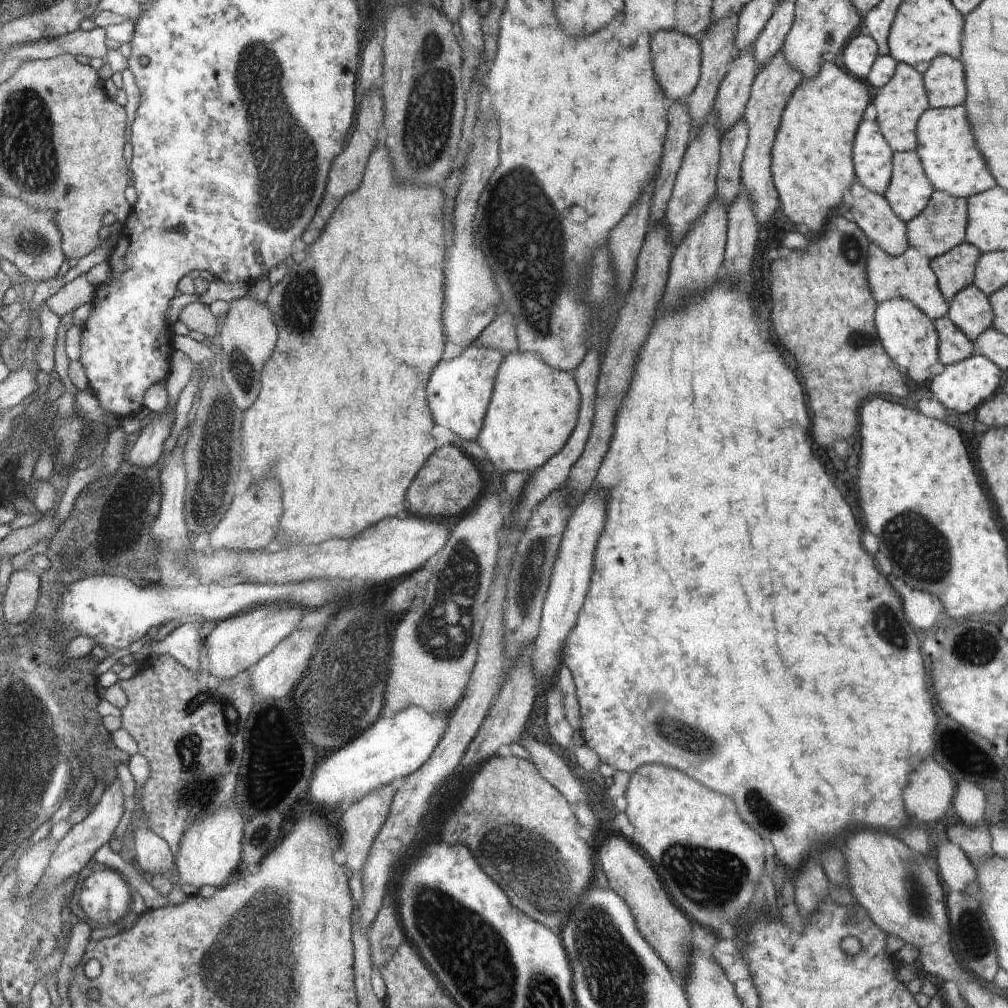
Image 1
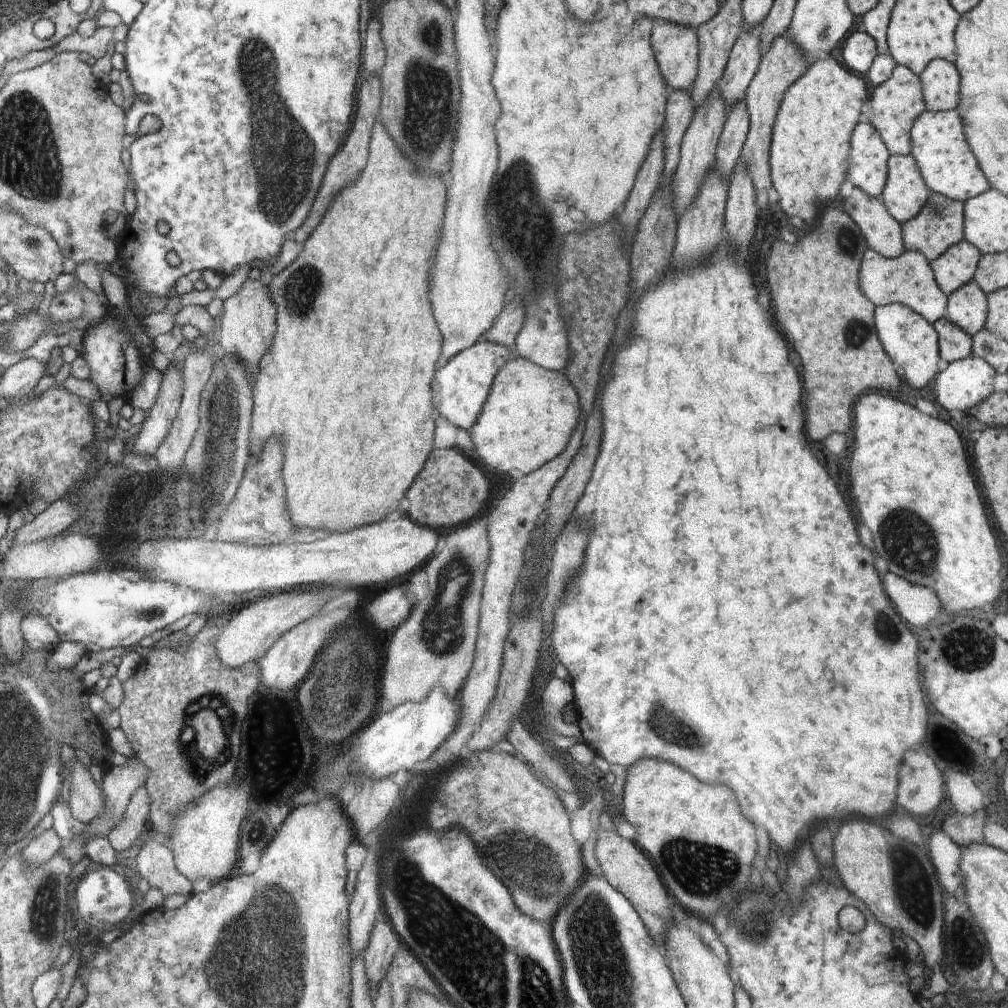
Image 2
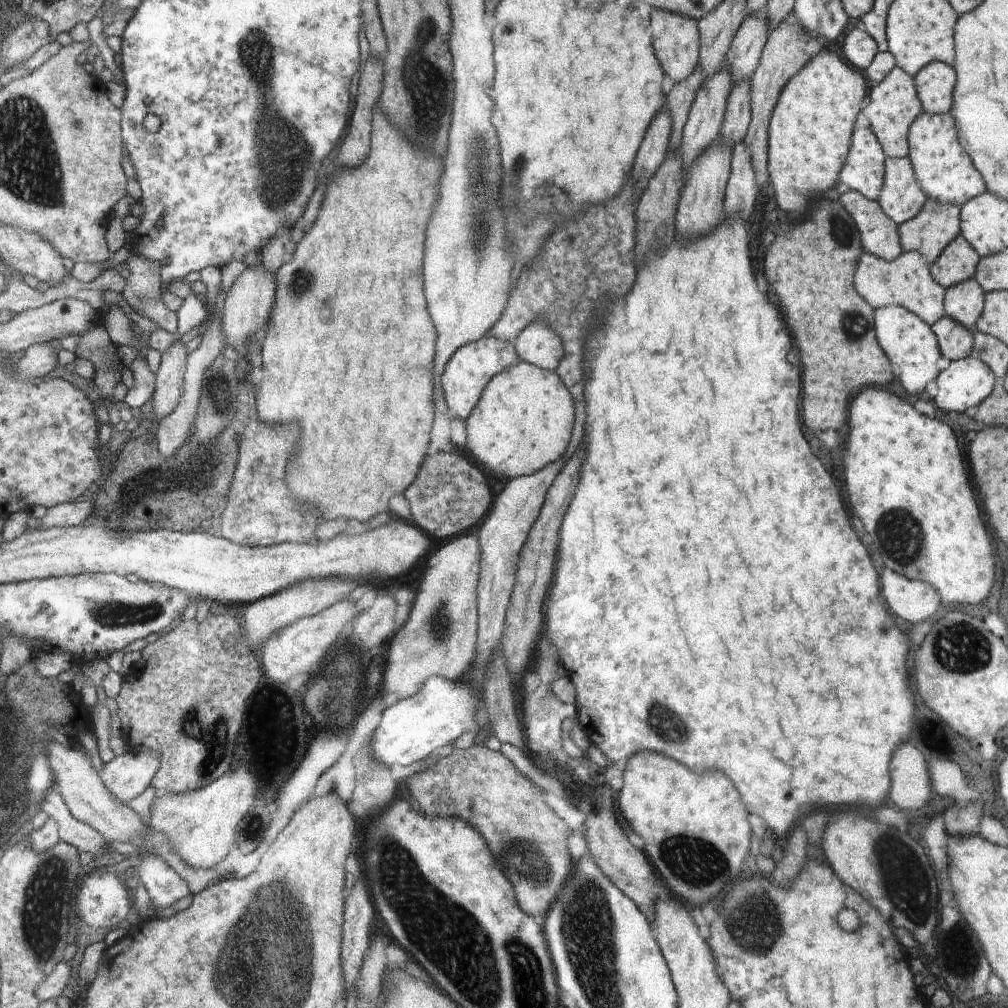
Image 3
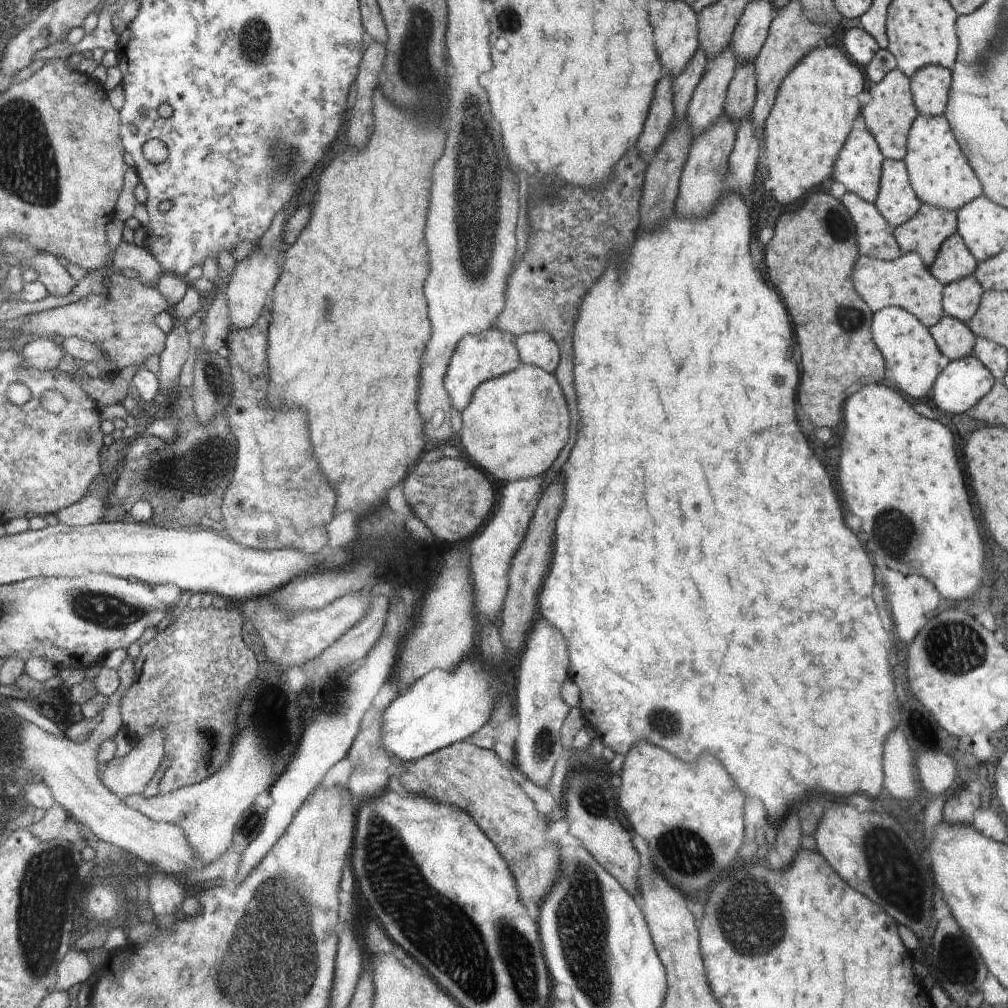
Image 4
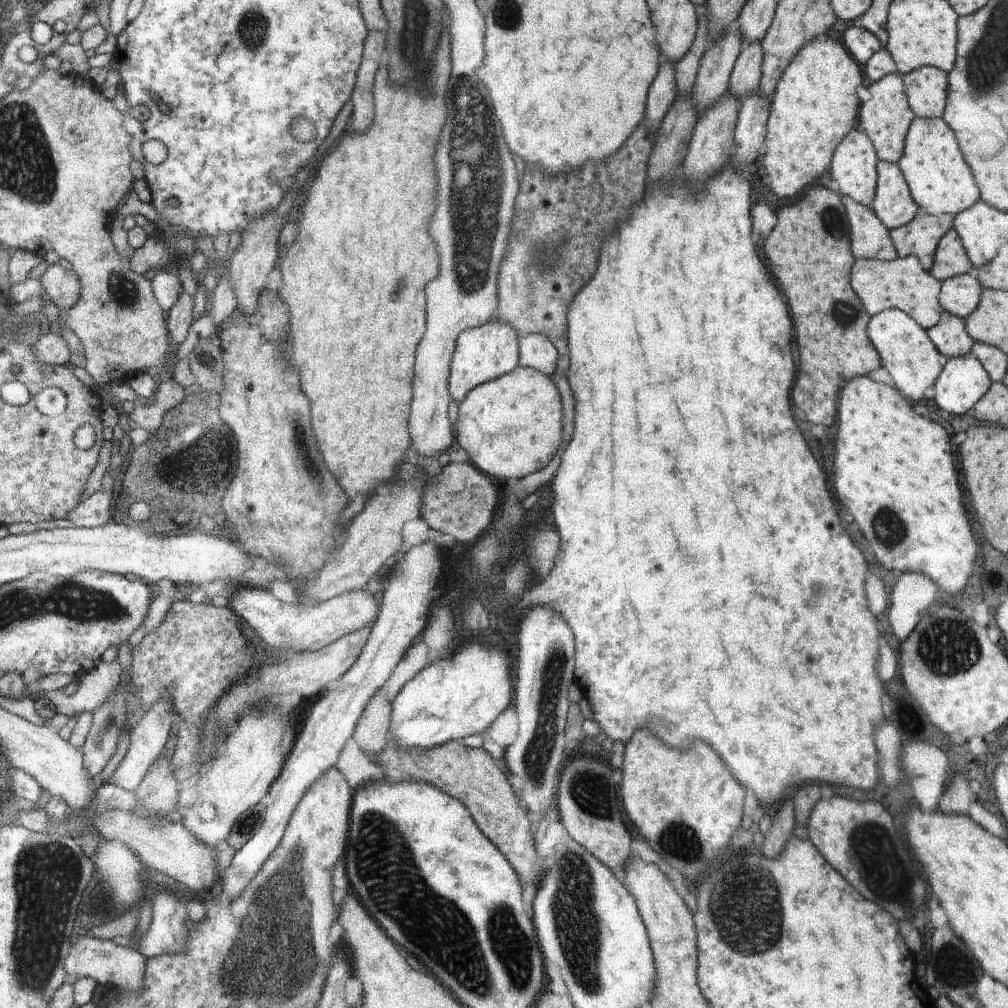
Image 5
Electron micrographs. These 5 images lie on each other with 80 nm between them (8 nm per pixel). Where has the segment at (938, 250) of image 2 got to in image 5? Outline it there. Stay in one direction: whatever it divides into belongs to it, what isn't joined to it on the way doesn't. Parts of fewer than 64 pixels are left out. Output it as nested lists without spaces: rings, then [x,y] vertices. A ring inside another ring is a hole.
[[[919,208],[908,224],[889,230],[897,256],[915,256],[922,268],[929,271],[934,262],[938,241],[952,227],[953,218],[954,215],[948,213],[929,215]]]

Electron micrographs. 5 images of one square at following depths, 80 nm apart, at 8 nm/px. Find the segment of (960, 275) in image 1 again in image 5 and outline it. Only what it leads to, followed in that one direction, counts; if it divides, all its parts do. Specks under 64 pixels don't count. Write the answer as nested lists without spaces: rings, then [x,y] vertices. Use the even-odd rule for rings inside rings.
[[[950,227],[938,241],[934,262],[929,273],[942,282],[947,278],[968,272],[974,272],[974,266],[968,258],[959,234],[954,227]]]

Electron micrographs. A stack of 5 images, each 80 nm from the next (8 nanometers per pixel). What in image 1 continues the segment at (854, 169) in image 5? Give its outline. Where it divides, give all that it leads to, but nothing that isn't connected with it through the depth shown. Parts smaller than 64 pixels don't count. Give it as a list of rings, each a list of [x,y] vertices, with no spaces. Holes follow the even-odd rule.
[[[872,103],[863,114],[862,130],[857,131],[858,142],[854,142],[853,161],[857,167],[858,183],[883,196],[893,173],[892,159],[895,152],[881,133],[876,107]]]

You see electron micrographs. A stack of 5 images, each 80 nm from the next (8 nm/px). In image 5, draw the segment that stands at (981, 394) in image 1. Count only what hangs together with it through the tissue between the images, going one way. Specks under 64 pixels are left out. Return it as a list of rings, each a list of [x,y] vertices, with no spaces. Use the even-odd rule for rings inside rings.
[[[971,354],[950,357],[934,383],[934,399],[944,414],[964,414],[992,383],[976,357]]]

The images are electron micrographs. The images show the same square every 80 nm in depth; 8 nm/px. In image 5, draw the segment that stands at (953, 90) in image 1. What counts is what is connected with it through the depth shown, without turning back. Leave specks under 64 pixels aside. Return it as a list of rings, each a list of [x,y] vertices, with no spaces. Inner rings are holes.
[[[919,66],[901,75],[909,107],[916,117],[938,118],[946,106],[948,75],[936,67]]]

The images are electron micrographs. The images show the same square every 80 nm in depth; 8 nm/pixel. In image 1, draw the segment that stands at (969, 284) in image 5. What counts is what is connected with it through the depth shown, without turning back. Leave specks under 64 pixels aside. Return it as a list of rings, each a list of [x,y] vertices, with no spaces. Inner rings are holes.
[[[972,284],[960,290],[949,302],[947,315],[974,342],[991,326],[993,308],[989,297]]]

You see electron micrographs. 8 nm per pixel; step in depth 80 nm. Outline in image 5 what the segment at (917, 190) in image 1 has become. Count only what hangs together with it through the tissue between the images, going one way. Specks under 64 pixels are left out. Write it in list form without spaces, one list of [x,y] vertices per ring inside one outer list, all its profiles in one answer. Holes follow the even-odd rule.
[[[880,160],[877,164],[876,200],[871,209],[888,230],[908,224],[918,212],[897,163]]]

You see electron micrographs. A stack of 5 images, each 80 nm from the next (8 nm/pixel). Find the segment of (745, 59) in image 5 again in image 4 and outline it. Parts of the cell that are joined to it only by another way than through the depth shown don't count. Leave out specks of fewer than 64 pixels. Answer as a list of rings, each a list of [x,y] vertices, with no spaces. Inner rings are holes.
[[[746,61],[737,65],[733,79],[730,81],[724,103],[724,116],[737,122],[750,116],[757,95],[755,64]]]

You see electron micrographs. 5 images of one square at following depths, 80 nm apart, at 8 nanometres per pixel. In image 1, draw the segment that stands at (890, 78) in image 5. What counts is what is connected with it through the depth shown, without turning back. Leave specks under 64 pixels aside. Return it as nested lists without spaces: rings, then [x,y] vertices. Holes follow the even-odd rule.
[[[897,63],[892,78],[882,88],[876,90],[874,102],[877,110],[877,123],[883,137],[896,151],[914,151],[917,147],[916,127],[922,113],[929,108],[923,75],[913,66]]]

